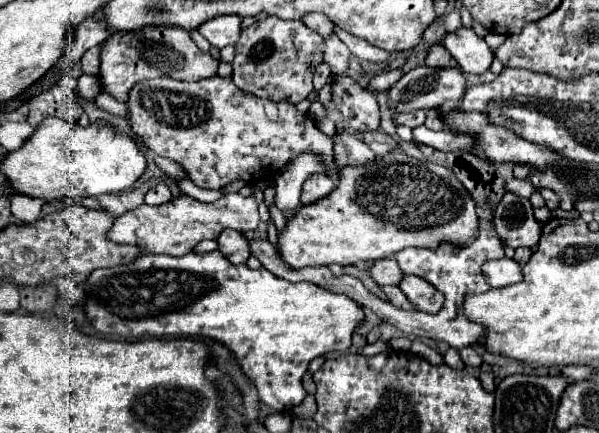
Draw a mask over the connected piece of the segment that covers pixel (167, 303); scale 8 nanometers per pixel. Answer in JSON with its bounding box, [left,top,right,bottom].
[84,251,366,411]

